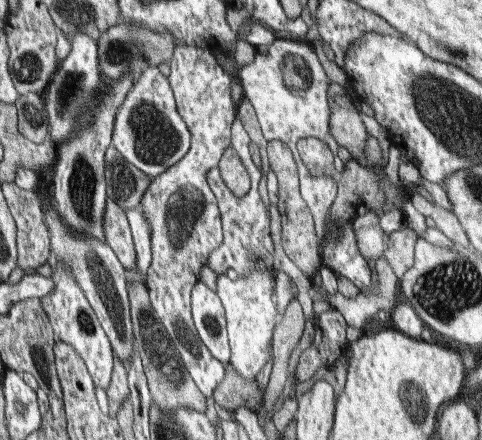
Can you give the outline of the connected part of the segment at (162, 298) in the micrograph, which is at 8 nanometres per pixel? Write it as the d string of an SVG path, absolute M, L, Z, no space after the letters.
M178 43L169 63L169 82L172 84L178 111L192 132L192 148L176 165L169 166L166 172L155 176L142 197L142 212L148 226L152 228L152 262L146 276L146 288L150 290L154 312L166 326L170 326L170 338L178 348L178 354L196 387L210 398L226 376L226 365L214 358L196 334L190 316L190 290L197 284L200 270L209 262L210 254L224 244L221 210L217 196L209 184L209 172L219 165L225 150L233 146L236 104L230 94L232 80L226 78L222 66L208 52L208 48Z

